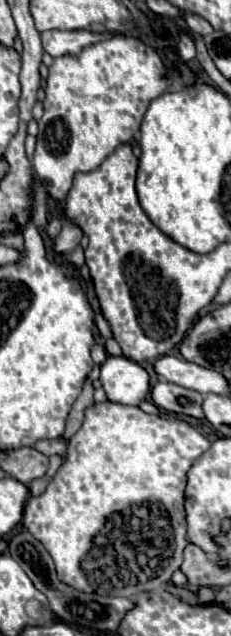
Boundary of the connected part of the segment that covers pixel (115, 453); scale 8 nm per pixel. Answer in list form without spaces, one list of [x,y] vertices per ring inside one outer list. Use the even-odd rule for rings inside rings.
[[[105,400],[105,402],[97,402],[97,404],[91,404],[89,408],[85,408],[85,420],[81,424],[81,428],[73,434],[69,446],[71,446],[69,448],[71,456],[67,452],[65,462],[61,464],[57,474],[51,478],[47,490],[37,498],[29,498],[25,504],[25,512],[23,512],[23,518],[25,518],[23,526],[51,554],[51,558],[55,562],[57,578],[63,584],[67,584],[79,592],[97,592],[99,596],[127,596],[127,598],[131,598],[139,592],[153,592],[153,590],[161,588],[163,584],[167,584],[171,580],[173,572],[179,570],[179,566],[183,562],[183,548],[187,546],[185,508],[183,508],[183,490],[185,490],[185,482],[187,482],[187,472],[195,464],[195,460],[211,446],[209,440],[183,420],[175,422],[169,418],[151,416],[151,414],[145,414],[139,406],[125,406],[125,404],[115,404],[115,402]]]

